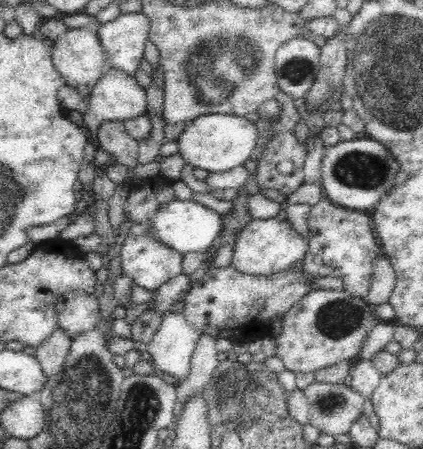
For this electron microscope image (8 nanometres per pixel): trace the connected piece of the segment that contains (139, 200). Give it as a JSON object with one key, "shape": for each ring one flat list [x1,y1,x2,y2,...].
{"shape":[[161,173,135,182,128,181,125,188,133,188,125,202,126,216,130,221,130,230,123,241,120,251,123,273,130,278,134,285,144,289,156,290,163,283,182,273,183,254,166,246,158,238,154,238,153,218,158,211,171,202,177,201,174,192,175,179,166,178]]}

